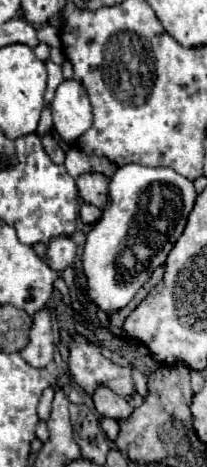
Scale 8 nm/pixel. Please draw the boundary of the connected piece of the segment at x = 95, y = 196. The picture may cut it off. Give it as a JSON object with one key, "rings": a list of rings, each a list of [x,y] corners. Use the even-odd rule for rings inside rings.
{"rings":[[[87,172],[77,178],[77,192],[83,198],[83,202],[93,204],[97,208],[105,208],[109,204],[107,192],[99,184],[99,172]]]}

